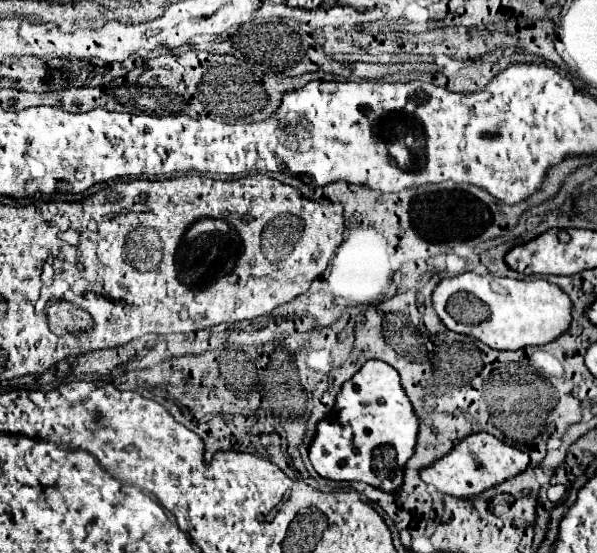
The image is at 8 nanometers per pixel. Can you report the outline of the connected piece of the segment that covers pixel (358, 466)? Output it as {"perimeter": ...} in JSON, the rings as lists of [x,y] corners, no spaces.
{"perimeter":[[[367,360],[361,366],[361,370],[349,382],[343,384],[333,412],[319,422],[317,436],[309,446],[309,458],[313,468],[327,480],[367,482],[369,486],[395,494],[403,484],[403,468],[415,452],[417,432],[419,432],[419,418],[411,406],[409,396],[401,386],[397,370],[383,360]]]}

